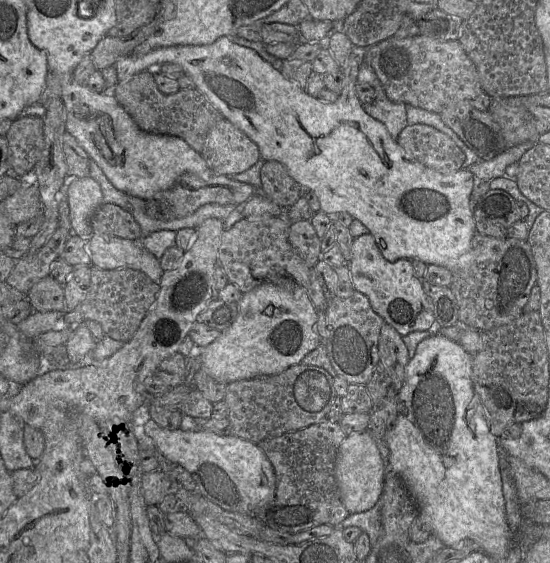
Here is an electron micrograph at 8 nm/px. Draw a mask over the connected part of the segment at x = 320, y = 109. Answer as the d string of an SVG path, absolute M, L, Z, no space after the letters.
M223 36L209 45L202 46L169 46L160 47L149 51L143 55L134 55L132 53L119 57L114 67L117 72L117 80L124 79L145 71L151 71L165 63L174 63L184 70L184 75L189 76L195 83L195 88L206 96L213 107L227 120L244 132L259 148L261 159L264 161L277 161L282 163L288 170L291 177L306 191L313 192L319 202L320 211L324 214L335 214L346 212L354 219L360 221L375 238L382 256L389 262L395 262L399 259L417 259L426 265L435 264L447 268L453 272L463 268L468 268L473 262L473 252L471 250L471 240L476 234L473 211L471 208L471 194L476 178L468 170L460 169L456 172L443 174L430 169L418 161L413 160L405 154L404 150L397 144L385 125L369 116L362 107L362 104L356 93L357 76L361 65L365 62L366 49L361 46L354 46L351 50L348 61L342 66L344 74L342 91L338 99L333 103L323 103L316 97L305 92L300 86L286 79L279 69L266 62L257 52L234 43L229 36Z

